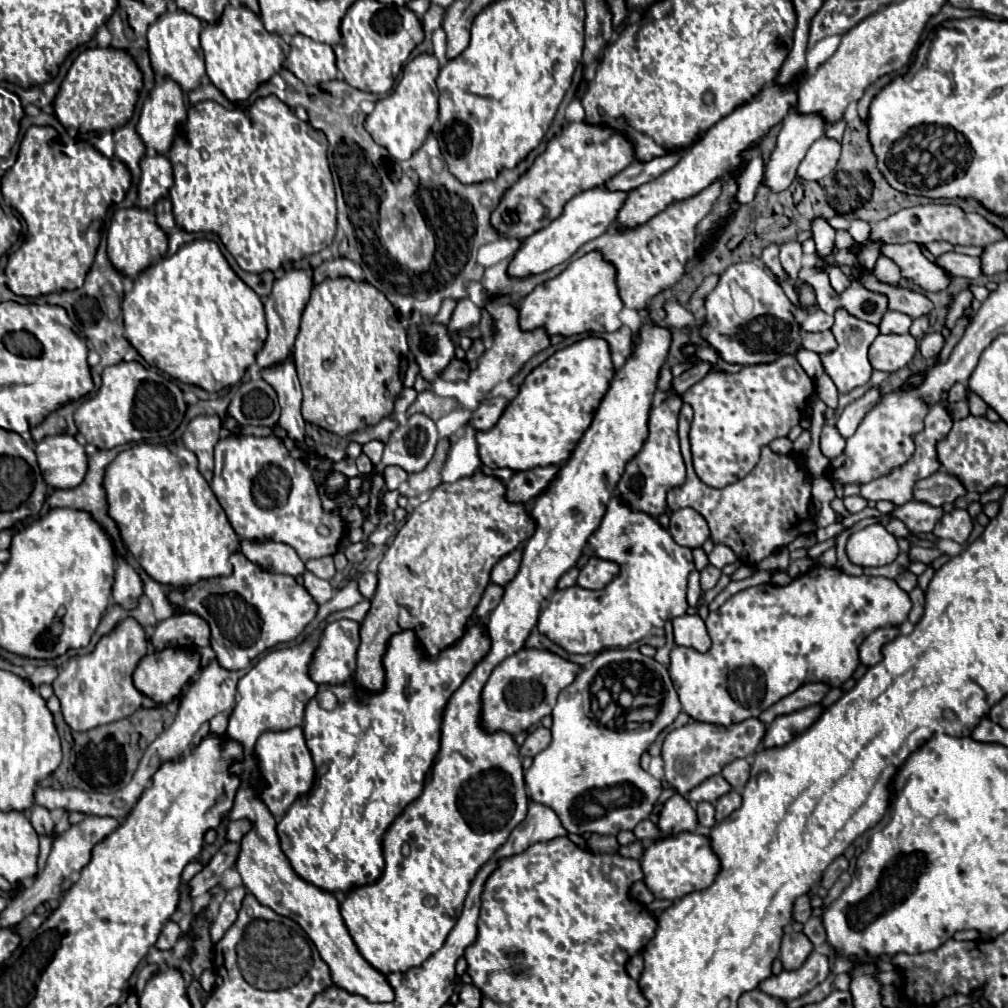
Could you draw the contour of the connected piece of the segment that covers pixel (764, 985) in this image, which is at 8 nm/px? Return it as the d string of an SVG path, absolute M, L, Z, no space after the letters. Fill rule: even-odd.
M812 952L798 970L782 970L778 976L770 976L764 982L760 982L758 988L768 996L788 1002L810 992L816 984L824 982L828 974L830 974L828 958L824 954Z

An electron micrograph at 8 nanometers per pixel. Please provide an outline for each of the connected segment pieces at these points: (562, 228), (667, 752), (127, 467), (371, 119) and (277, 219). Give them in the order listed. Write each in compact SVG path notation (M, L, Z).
M596 186L592 190L584 190L584 192L576 194L564 206L564 212L556 220L552 220L546 228L534 232L532 236L528 236L522 242L520 250L516 252L514 260L508 266L508 274L522 278L528 274L540 274L544 270L554 268L556 264L566 262L582 244L598 238L600 234L604 234L608 230L608 226L612 226L616 222L616 216L620 212L620 208L624 206L626 196L628 196L628 192L620 192L620 190L610 192L604 186Z
M748 718L732 726L704 724L704 722L694 720L682 728L676 728L670 734L666 734L664 744L662 744L666 780L678 794L686 796L694 786L698 786L706 778L720 774L720 770L732 760L754 754L764 734L766 734L766 726L758 718Z
M136 444L112 460L108 474L104 474L104 490L108 494L108 516L116 522L122 542L140 568L156 582L184 588L200 580L232 574L230 556L240 552L240 536L232 530L224 508L198 472L198 460L188 448L176 444Z
M420 54L404 66L404 76L400 84L376 102L372 114L366 116L364 128L370 132L376 144L384 146L396 160L408 160L426 140L432 124L438 118L438 78L440 66L432 54Z
M276 96L258 98L256 104L252 104L248 110L242 110L242 108L226 110L218 102L212 102L212 100L198 102L196 106L192 106L188 110L188 120L184 124L184 130L186 130L188 138L186 140L180 138L178 144L174 144L172 150L168 152L168 160L172 162L172 170L174 170L174 186L170 190L170 202L172 202L172 212L174 212L174 220L176 220L178 228L182 228L186 232L216 232L220 236L222 244L226 246L226 250L238 262L238 266L242 270L254 272L254 274L260 274L266 270L274 272L286 262L302 260L332 244L332 238L336 234L336 200L334 200L332 172L330 172L330 164L328 164L328 156L326 156L328 140L320 130L316 132L310 124L298 120L284 102L280 102Z

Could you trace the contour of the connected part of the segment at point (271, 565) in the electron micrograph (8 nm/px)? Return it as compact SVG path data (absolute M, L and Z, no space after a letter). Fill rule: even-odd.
M242 540L242 554L258 564L260 568L264 568L266 572L276 572L276 574L288 574L288 576L302 576L304 574L304 562L300 560L300 556L296 554L294 548L290 548L288 544L282 542L272 542L272 540L264 540L260 542L250 542L250 540Z

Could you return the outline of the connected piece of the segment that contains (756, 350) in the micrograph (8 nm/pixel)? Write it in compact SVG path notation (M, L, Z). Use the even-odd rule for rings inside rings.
M756 262L732 264L722 276L718 286L706 296L706 324L702 336L714 346L722 360L728 364L766 364L774 362L780 354L796 354L800 344L800 326L792 314L792 302L782 292L780 284ZM730 284L740 286L744 292L752 292L752 314L748 318L734 310Z

